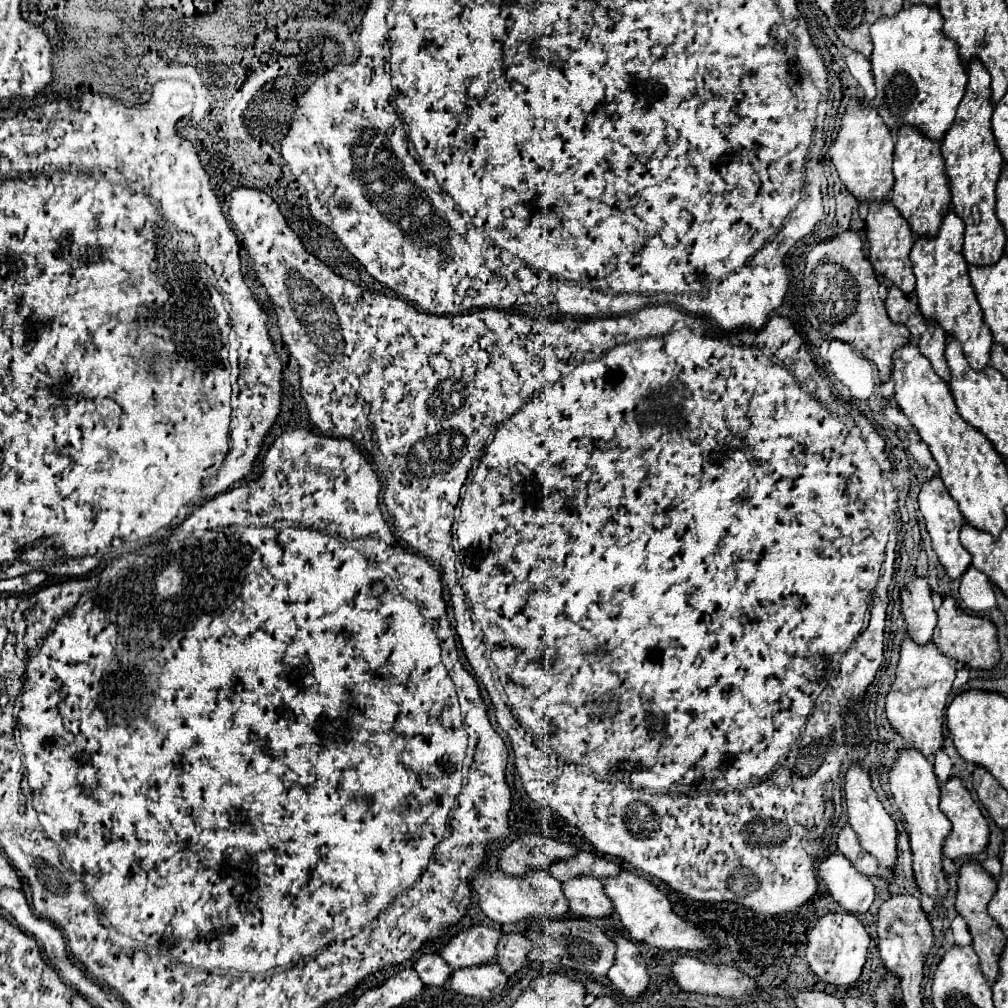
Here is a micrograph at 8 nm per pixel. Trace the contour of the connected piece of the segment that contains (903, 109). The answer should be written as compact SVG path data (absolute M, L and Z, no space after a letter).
M912 4L896 16L880 16L870 28L874 42L870 62L878 90L872 104L890 132L912 124L926 136L940 140L956 116L956 108L966 92L968 72L958 56L958 44L944 34L942 26L944 18L934 6Z

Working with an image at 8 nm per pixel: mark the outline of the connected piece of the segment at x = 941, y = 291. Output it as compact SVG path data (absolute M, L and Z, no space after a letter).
M952 210L944 216L936 236L916 238L910 252L916 276L916 298L920 312L926 318L936 318L936 322L962 344L964 356L970 362L970 366L974 370L982 370L990 360L992 332L988 324L984 324L984 312L976 300L976 292L972 290L968 276L968 262L964 260L962 254L962 244L964 244L964 222Z

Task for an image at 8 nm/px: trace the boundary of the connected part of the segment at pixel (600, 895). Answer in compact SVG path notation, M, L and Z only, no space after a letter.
M574 876L572 880L562 882L562 888L572 914L586 918L604 918L612 910L610 898L604 894L600 880L594 876Z

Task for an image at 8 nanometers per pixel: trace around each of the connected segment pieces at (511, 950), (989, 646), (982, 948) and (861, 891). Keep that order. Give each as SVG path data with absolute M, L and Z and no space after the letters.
M502 934L500 944L496 946L496 962L502 968L502 972L506 976L518 972L524 962L526 962L526 954L532 950L532 942L528 938L524 938L522 934Z
M944 596L942 606L938 608L938 624L934 628L932 642L950 658L958 660L964 666L978 668L978 670L988 670L1000 660L1000 650L998 650L998 638L996 638L996 628L990 620L982 616L968 614L962 610L952 596Z
M964 862L958 870L958 894L956 894L956 910L960 916L964 916L964 920L968 922L968 930L972 934L972 946L974 952L980 958L980 968L984 978L992 984L998 976L998 958L1000 952L1004 948L1004 940L1006 934L1002 932L1002 928L996 924L996 920L988 914L986 904L990 902L992 894L996 892L996 880L978 864L978 862Z
M830 852L818 864L818 876L826 884L830 896L852 914L864 914L874 902L874 884L862 872L852 868L850 860L840 852Z

